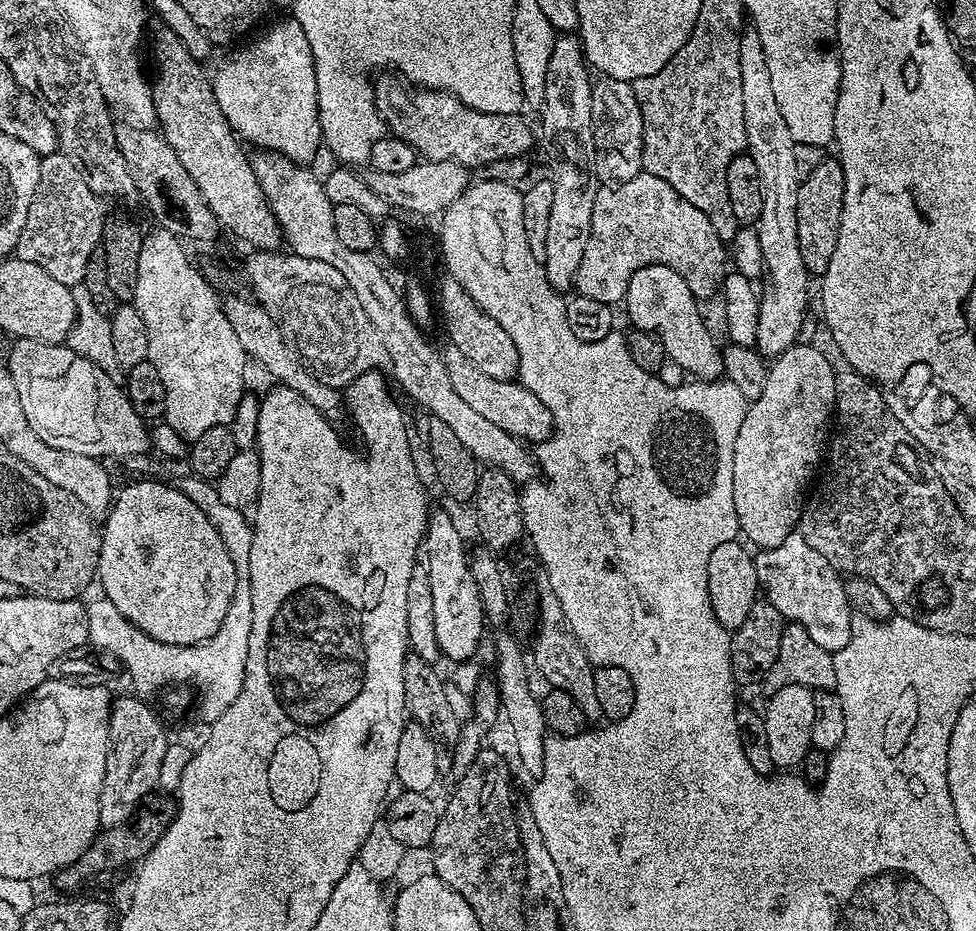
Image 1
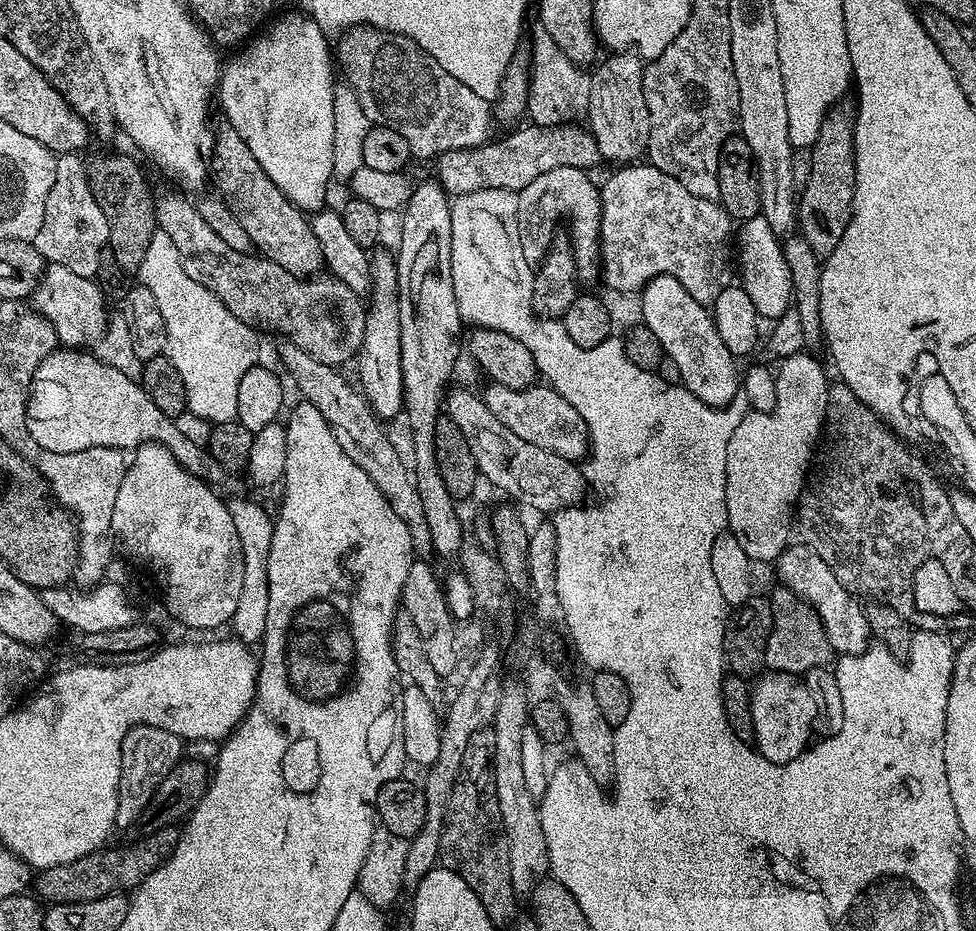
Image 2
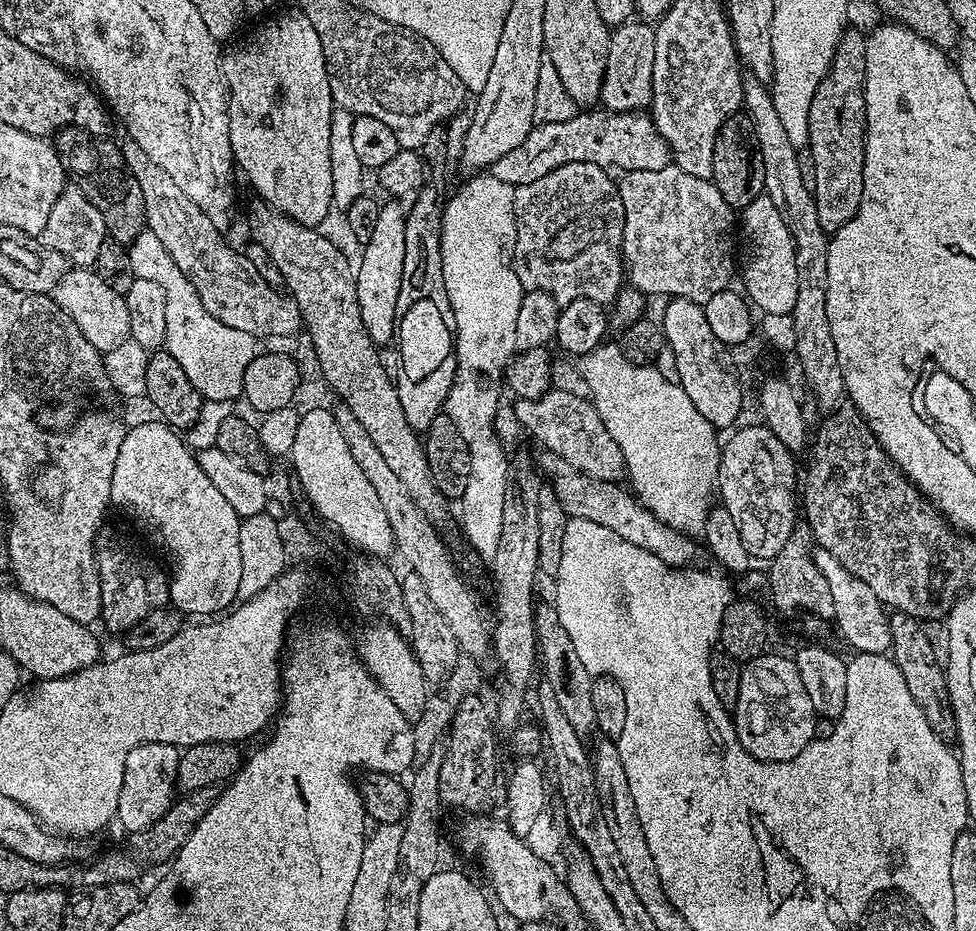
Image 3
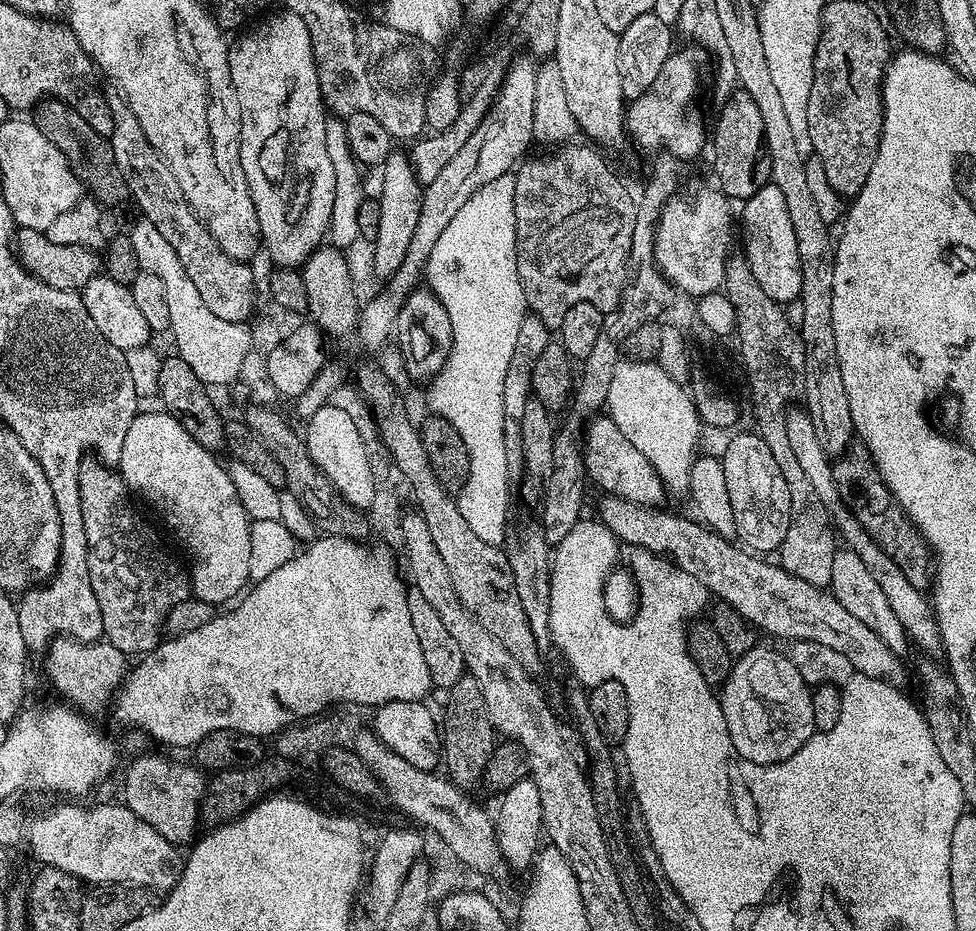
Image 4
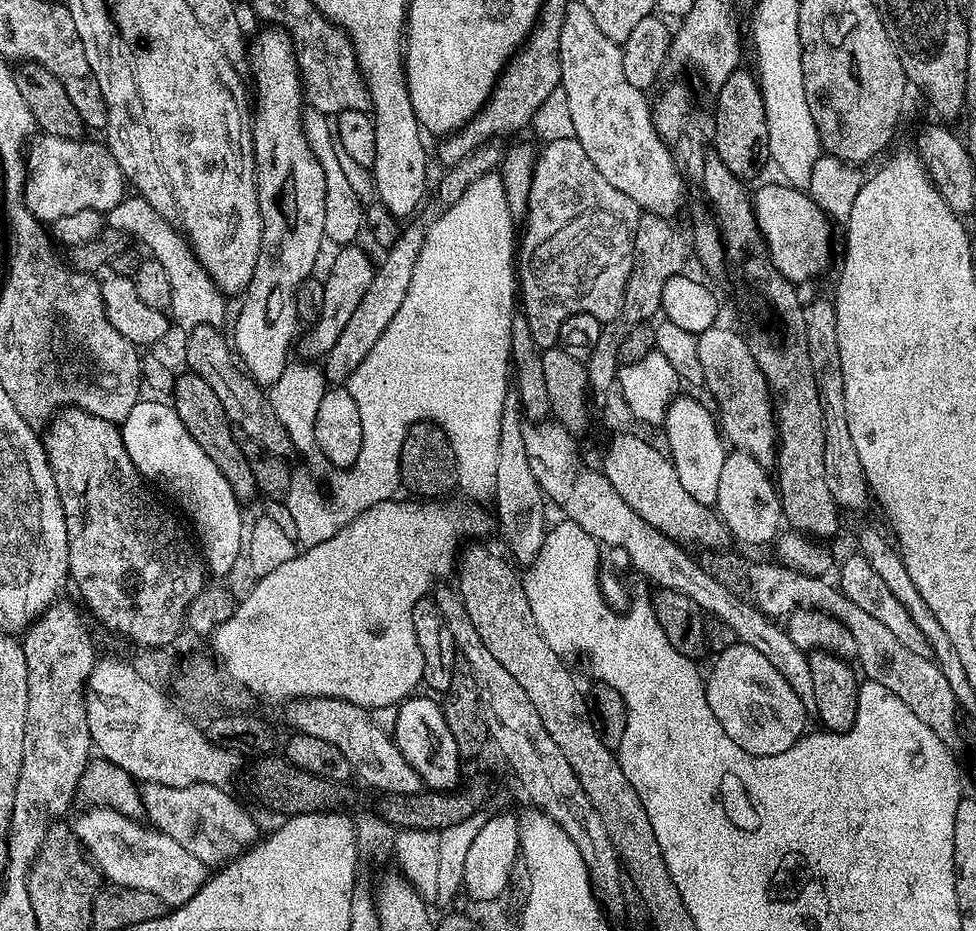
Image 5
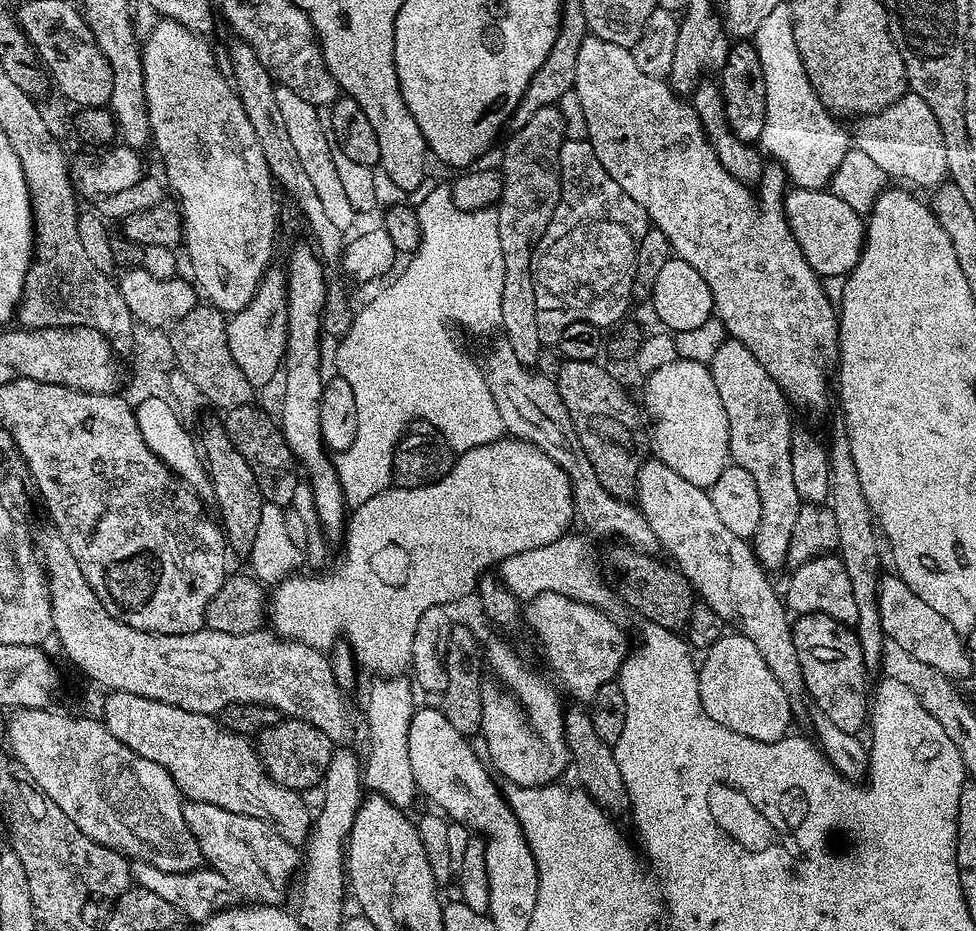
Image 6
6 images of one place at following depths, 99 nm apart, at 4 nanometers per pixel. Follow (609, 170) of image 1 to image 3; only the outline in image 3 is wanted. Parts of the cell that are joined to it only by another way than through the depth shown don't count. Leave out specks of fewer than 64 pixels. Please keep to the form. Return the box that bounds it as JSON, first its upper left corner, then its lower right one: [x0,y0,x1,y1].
[599,18,656,113]

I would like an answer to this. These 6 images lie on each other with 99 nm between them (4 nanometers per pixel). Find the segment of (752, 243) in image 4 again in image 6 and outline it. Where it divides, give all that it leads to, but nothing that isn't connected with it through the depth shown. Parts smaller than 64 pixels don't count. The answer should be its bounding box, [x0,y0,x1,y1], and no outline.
[784,187,866,278]

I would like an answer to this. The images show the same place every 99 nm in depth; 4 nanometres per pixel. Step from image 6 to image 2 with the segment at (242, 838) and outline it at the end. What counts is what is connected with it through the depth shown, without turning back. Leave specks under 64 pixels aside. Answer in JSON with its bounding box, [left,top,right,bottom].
[115,724,181,828]

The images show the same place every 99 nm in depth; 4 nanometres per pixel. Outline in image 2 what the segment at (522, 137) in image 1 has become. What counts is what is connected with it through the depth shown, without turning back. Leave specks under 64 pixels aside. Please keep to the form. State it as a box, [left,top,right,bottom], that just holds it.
[334,24,494,158]

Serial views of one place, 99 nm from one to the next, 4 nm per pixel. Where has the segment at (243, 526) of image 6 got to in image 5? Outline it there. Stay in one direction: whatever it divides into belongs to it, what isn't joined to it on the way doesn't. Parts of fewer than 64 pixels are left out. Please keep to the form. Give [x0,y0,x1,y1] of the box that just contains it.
[170,370,258,502]

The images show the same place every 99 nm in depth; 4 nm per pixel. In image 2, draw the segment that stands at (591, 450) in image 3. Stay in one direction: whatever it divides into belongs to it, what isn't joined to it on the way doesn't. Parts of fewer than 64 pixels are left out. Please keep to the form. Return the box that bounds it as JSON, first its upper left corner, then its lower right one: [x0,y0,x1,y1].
[482,383,590,462]

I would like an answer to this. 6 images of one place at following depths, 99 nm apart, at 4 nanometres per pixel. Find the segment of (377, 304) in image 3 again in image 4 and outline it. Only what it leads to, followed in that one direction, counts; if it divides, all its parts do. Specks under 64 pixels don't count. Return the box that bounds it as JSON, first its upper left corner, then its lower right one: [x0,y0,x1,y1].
[372,150,422,278]

